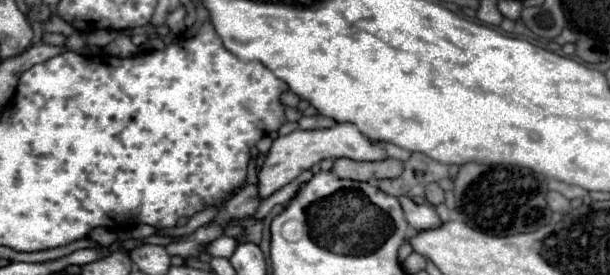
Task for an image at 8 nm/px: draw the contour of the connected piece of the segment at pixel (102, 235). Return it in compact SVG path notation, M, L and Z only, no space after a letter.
M102 227L94 229L88 237L94 239L94 241L96 241L98 245L102 245L102 247L110 247L110 245L116 241L116 233L112 233L112 231L108 231L108 229L102 229Z

